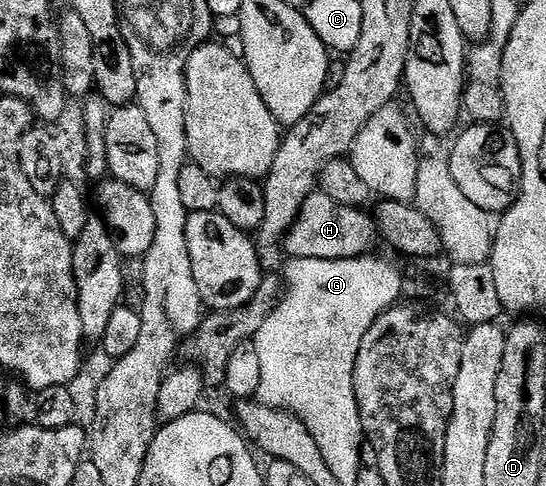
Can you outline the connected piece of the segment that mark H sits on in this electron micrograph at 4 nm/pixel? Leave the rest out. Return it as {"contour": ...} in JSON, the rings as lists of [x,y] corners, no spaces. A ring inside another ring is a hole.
{"contour":[[[314,191],[302,202],[294,226],[285,234],[282,248],[291,259],[326,258],[327,260],[345,260],[358,258],[373,251],[372,243],[377,243],[376,221],[363,208],[351,208],[334,202],[322,191]]]}

